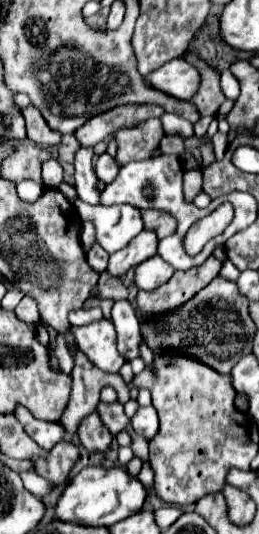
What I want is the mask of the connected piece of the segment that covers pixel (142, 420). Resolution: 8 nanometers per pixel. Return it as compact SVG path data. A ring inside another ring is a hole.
M153 406L139 408L137 414L131 418L131 426L137 434L145 436L145 440L151 440L159 432L159 420L157 420L157 410Z

